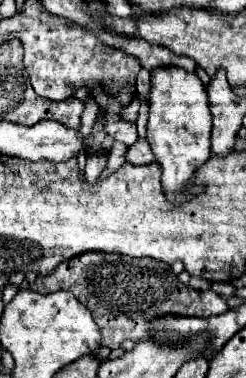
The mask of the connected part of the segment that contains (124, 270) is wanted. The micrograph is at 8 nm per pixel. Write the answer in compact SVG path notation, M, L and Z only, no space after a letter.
M86 252L74 260L62 262L52 274L38 276L32 290L40 294L68 290L72 292L86 308L90 308L94 322L100 328L100 346L110 350L118 348L124 340L140 342L146 338L146 322L154 316L178 314L178 316L212 316L228 310L228 304L222 296L206 292L206 306L198 306L200 294L182 284L168 264L150 260L150 258L130 258L120 254L102 254Z

